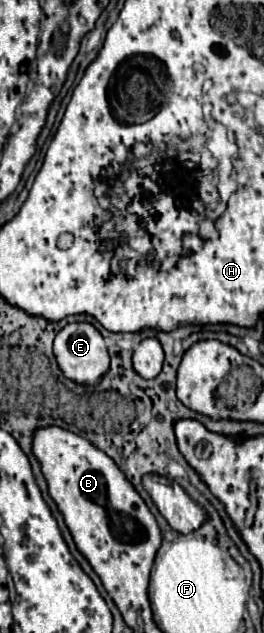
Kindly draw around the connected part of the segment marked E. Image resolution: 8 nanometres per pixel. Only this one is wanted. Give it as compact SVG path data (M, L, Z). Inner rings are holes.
M90 323L66 325L54 339L54 357L56 357L58 369L64 373L64 377L76 381L78 385L88 385L88 387L98 385L110 367L110 357L108 357L104 339Z

